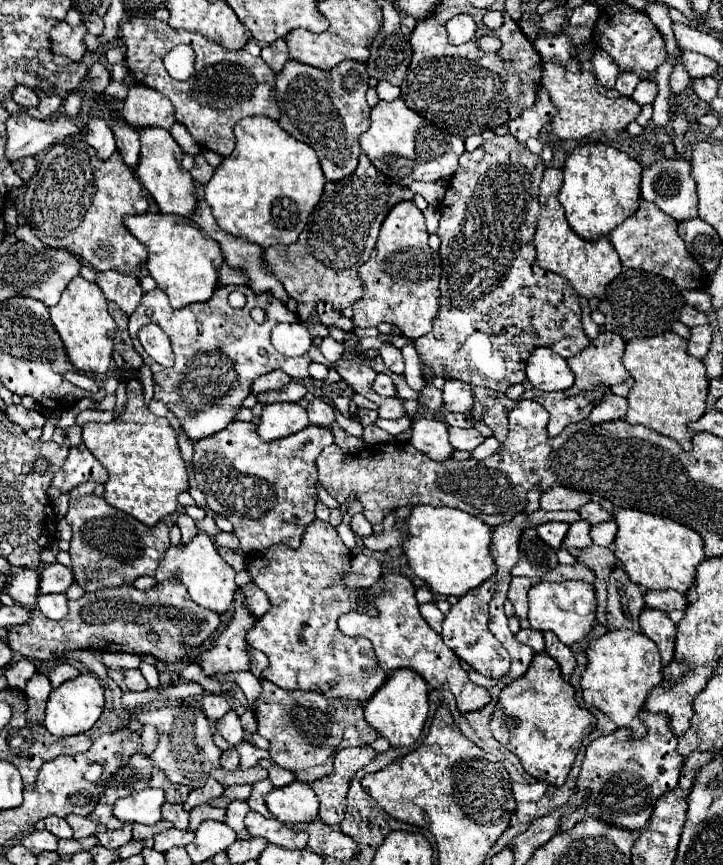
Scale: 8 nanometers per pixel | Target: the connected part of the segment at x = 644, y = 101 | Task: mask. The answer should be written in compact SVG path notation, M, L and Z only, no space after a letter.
M641 80L632 94L633 100L640 106L653 104L657 96L657 84L653 80Z

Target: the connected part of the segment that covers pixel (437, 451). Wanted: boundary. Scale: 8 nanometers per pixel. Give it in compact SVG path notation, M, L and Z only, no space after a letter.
M417 418L413 422L409 444L433 460L445 460L453 452L447 440L445 422L433 420L433 418Z

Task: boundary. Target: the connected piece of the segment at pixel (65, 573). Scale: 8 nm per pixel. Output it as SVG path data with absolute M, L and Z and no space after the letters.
M47 564L41 570L41 594L51 592L67 592L67 588L73 584L73 574L63 564Z

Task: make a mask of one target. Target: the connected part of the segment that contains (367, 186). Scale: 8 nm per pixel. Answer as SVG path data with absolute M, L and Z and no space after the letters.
M361 154L355 174L339 184L325 184L325 192L295 244L263 250L263 268L271 272L283 284L287 294L297 300L297 314L301 320L309 318L319 300L329 302L335 310L343 310L363 296L357 270L365 260L369 260L379 228L391 208L403 200L413 200L413 196L415 194L409 188L385 178L371 160Z

